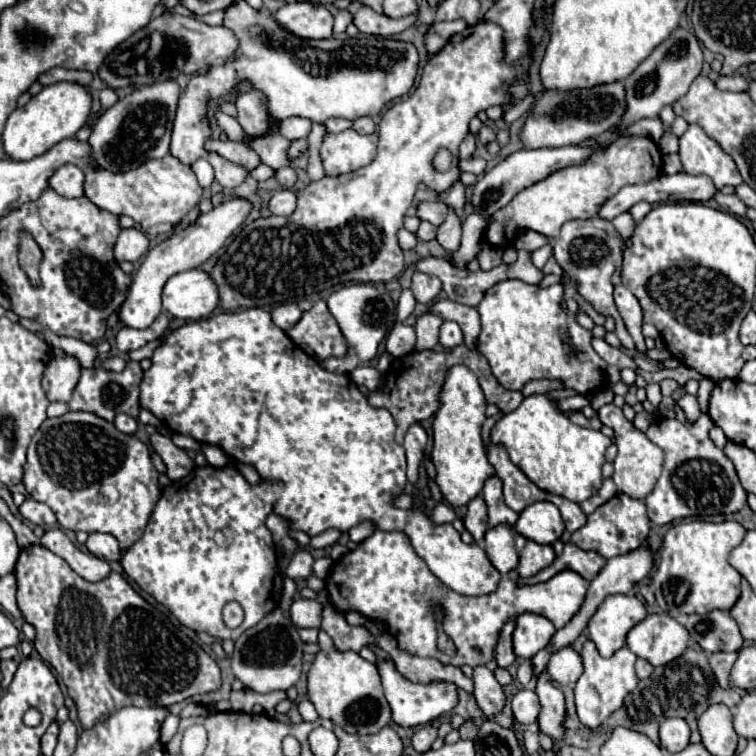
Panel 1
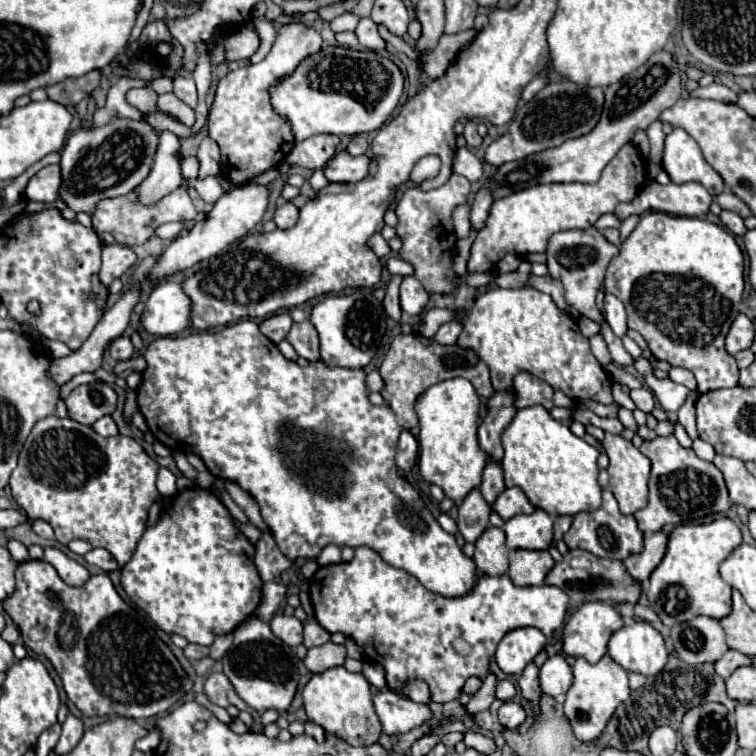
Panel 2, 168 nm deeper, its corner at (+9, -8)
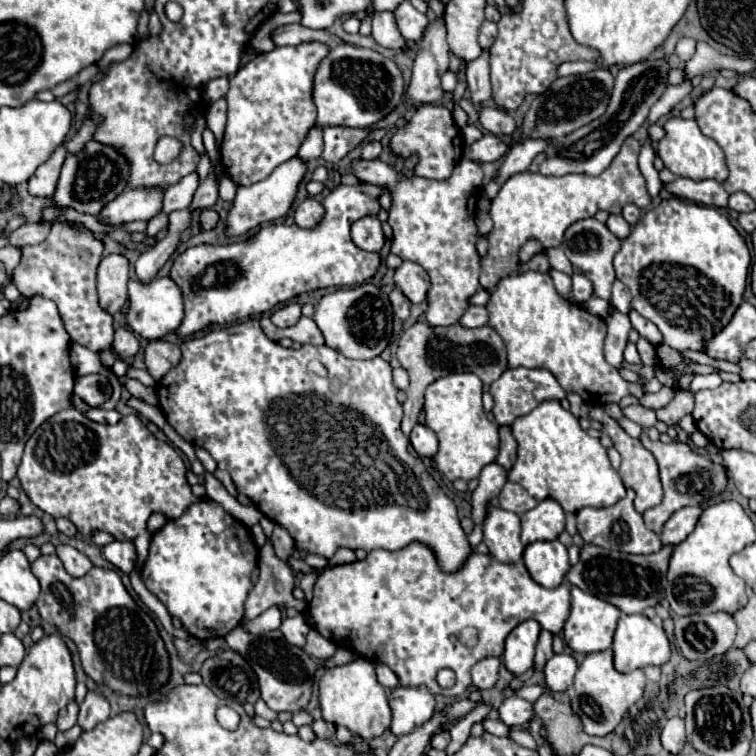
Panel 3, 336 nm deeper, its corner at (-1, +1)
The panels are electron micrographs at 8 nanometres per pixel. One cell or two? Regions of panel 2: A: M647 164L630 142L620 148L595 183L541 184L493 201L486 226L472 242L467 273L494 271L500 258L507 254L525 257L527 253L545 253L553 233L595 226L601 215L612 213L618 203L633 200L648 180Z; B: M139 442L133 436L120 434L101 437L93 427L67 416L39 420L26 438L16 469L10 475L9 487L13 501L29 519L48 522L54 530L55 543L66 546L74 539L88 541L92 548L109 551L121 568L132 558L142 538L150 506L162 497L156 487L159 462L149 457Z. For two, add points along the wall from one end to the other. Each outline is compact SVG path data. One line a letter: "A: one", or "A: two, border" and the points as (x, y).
A: one
B: one

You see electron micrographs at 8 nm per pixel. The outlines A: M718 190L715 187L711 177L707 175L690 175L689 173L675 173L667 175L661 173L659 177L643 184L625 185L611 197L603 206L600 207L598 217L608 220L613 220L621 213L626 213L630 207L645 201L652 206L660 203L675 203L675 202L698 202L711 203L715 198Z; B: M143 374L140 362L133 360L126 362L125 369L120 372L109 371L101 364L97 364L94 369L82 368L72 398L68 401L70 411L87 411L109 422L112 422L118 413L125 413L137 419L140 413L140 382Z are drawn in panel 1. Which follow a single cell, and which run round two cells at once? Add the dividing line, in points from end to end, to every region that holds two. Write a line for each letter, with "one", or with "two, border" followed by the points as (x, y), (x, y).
A: one
B: one

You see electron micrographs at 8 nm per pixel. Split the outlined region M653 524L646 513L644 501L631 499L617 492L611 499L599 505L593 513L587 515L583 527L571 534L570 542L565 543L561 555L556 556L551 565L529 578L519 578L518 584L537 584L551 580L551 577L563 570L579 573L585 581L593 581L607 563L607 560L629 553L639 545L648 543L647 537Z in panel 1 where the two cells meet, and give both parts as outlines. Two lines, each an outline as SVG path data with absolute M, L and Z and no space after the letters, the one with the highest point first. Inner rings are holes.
M617 492L611 499L599 505L593 513L587 515L583 527L571 534L570 542L585 551L595 551L609 560L648 543L647 537L652 527L644 501L631 499L628 495Z
M567 542L561 555L556 556L551 565L546 569L542 569L539 573L529 578L519 578L518 584L537 584L544 583L544 581L551 580L551 577L563 570L570 570L571 572L579 573L585 581L593 581L597 574L607 563L605 557L599 555L595 551L585 551L574 545L574 543Z

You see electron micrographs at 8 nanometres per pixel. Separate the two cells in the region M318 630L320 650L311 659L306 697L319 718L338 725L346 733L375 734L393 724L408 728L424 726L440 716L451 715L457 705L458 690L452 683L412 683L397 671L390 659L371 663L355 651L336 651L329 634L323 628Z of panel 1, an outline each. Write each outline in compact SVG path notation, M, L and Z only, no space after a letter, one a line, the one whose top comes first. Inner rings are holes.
M323 628L318 629L319 653L311 659L307 674L307 699L313 703L318 717L338 725L346 733L375 734L383 727L393 725L392 713L385 700L377 662L363 659L355 651L336 651L333 641Z
M384 658L377 662L378 672L385 700L392 713L392 722L401 727L414 727L431 723L443 715L451 715L453 708L458 703L458 690L452 683L436 682L427 685L412 683L397 671L393 661Z

